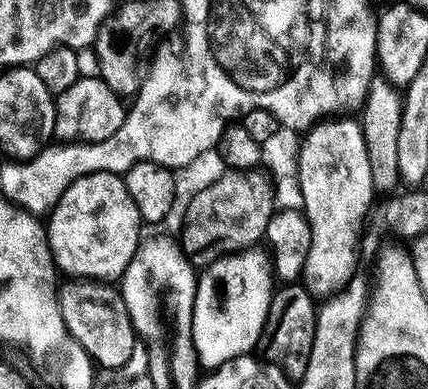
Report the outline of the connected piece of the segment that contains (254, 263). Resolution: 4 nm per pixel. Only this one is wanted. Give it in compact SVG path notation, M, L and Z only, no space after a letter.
M248 248L239 250L235 254L226 254L225 257L215 260L210 266L200 271L195 292L195 304L191 316L191 336L193 337L193 351L196 361L206 371L215 370L232 358L244 354L253 354L253 345L262 341L269 321L269 308L273 305L275 293L275 275L271 269L271 258L264 249Z

